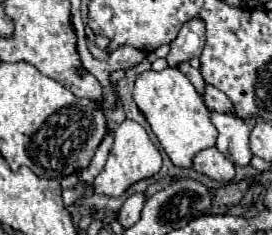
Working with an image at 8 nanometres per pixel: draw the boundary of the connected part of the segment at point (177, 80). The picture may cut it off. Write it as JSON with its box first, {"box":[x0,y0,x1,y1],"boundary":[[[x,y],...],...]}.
{"box":[133,67,217,167],"boundary":[[[167,67],[163,71],[141,73],[135,81],[133,99],[175,167],[193,167],[193,157],[199,151],[215,147],[217,131],[211,123],[211,113],[191,81],[179,69]]]}

